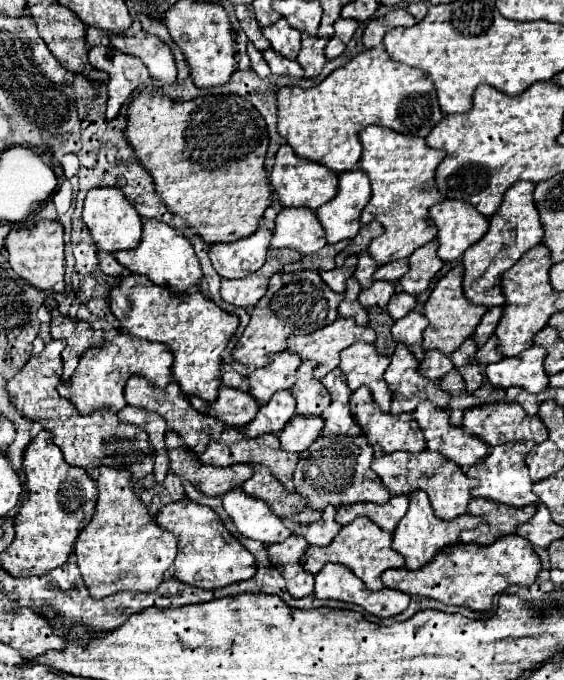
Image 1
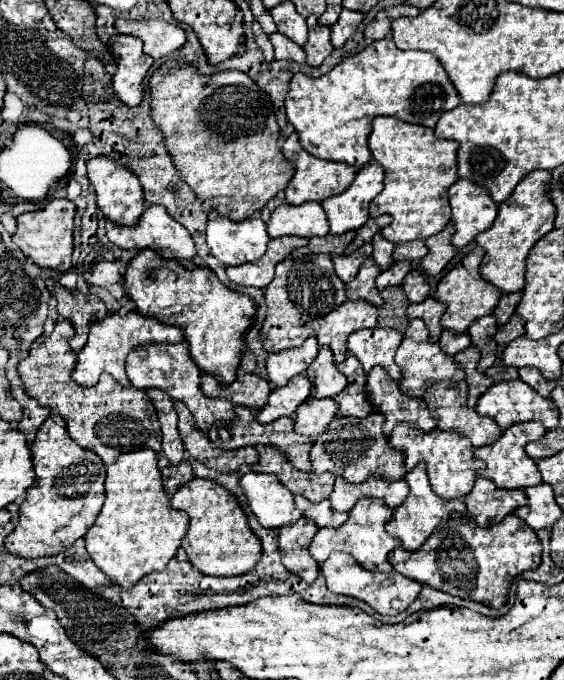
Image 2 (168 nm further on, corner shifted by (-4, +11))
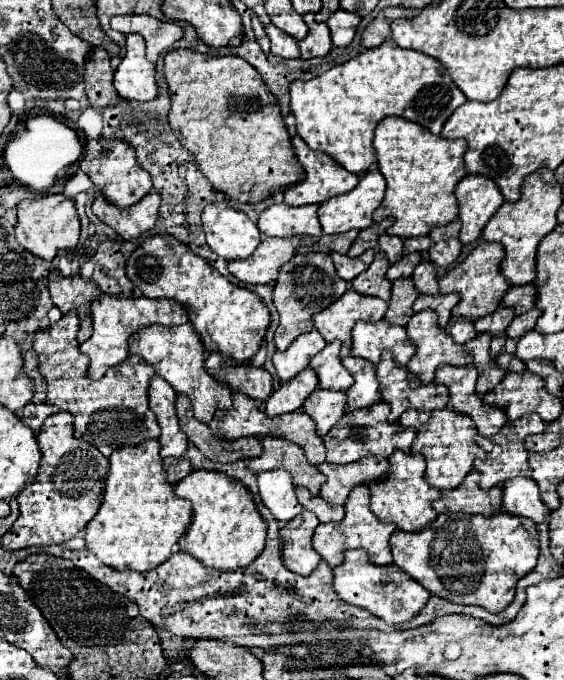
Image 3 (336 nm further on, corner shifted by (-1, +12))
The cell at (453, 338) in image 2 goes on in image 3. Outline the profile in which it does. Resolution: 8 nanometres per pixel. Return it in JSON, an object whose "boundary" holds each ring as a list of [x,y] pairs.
{"boundary":[[[451,318],[445,332],[455,340],[455,344],[465,344],[477,336],[473,322],[465,320],[465,318]]]}

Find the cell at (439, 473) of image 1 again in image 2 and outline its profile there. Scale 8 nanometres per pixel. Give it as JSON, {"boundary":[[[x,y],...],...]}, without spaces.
{"boundary":[[[396,425],[390,437],[390,447],[406,453],[406,469],[414,469],[418,463],[426,463],[428,479],[436,495],[442,499],[464,499],[476,481],[476,457],[474,447],[466,437],[458,433],[446,433],[440,429],[424,433],[414,425]]]}

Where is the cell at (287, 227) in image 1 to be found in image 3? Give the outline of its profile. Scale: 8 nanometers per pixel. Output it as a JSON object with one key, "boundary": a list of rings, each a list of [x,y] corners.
{"boundary":[[[273,204],[269,206],[257,220],[259,230],[265,236],[323,236],[319,216],[317,216],[317,204],[309,206],[289,206],[289,204]]]}

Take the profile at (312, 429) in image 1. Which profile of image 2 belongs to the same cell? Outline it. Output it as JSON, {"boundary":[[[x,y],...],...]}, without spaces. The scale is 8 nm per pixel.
{"boundary":[[[308,397],[308,401],[304,401],[294,413],[296,433],[306,437],[318,437],[320,433],[324,433],[324,429],[328,429],[330,421],[336,417],[336,409],[338,405],[334,399]]]}

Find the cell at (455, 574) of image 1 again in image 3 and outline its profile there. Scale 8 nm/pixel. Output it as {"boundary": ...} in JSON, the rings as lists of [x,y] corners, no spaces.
{"boundary":[[[499,512],[499,516],[491,518],[471,514],[439,514],[435,522],[421,532],[395,532],[389,544],[393,564],[423,584],[431,594],[455,604],[475,604],[489,612],[501,612],[511,604],[517,580],[535,568],[539,556],[539,536],[535,522],[509,512]]]}

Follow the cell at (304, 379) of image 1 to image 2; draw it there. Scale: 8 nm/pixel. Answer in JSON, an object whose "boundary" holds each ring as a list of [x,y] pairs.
{"boundary":[[[320,347],[318,357],[308,367],[308,377],[312,381],[312,395],[318,399],[324,397],[336,397],[346,387],[344,373],[338,371],[332,359],[332,351],[328,347]]]}

